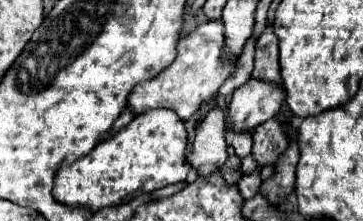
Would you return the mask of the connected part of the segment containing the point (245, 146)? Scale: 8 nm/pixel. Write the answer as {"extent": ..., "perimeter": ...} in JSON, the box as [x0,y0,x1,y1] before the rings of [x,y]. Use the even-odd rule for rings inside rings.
{"extent":[226,130,252,160],"perimeter":[[[226,130],[226,142],[234,148],[234,152],[240,160],[246,158],[252,150],[252,136],[250,134],[234,134],[234,132]]]}

